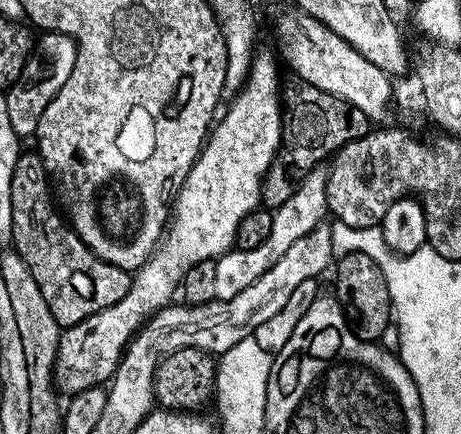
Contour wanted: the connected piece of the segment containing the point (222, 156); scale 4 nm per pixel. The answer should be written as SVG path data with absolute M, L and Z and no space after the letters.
M257 51L253 55L252 69L243 88L235 93L236 101L224 117L219 117L204 141L200 155L174 197L166 235L156 245L152 257L136 269L126 298L61 331L54 377L55 387L61 393L75 394L107 385L116 375L116 367L124 357L125 348L132 343L132 337L157 312L173 303L172 295L175 292L177 295L183 285L184 274L198 262L216 260L225 252L233 251L238 222L261 203L264 175L280 149L282 79L276 58L278 62L277 53L275 56L272 52Z

